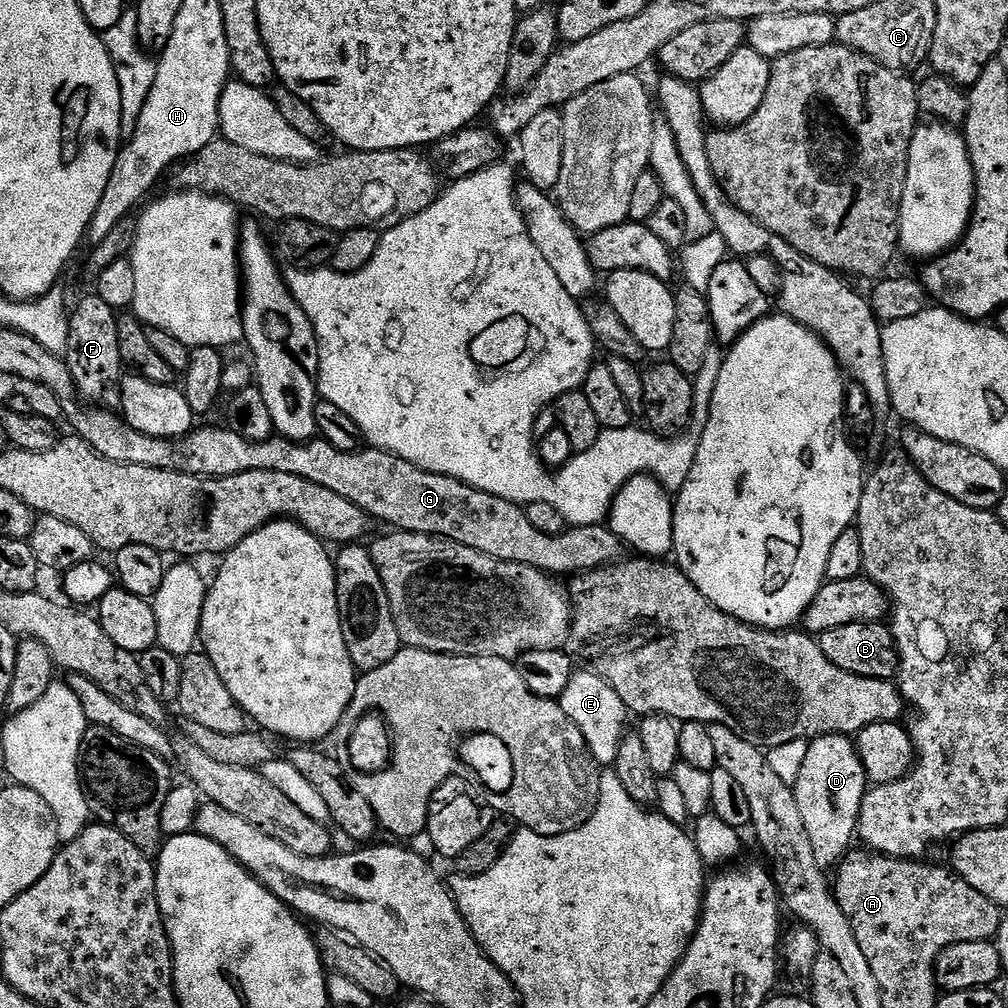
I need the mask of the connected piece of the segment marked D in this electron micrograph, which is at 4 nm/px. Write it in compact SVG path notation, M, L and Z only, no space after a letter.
M818 736L809 743L794 791L818 866L825 870L835 869L848 855L858 832L860 807L869 787L868 775L853 737Z

